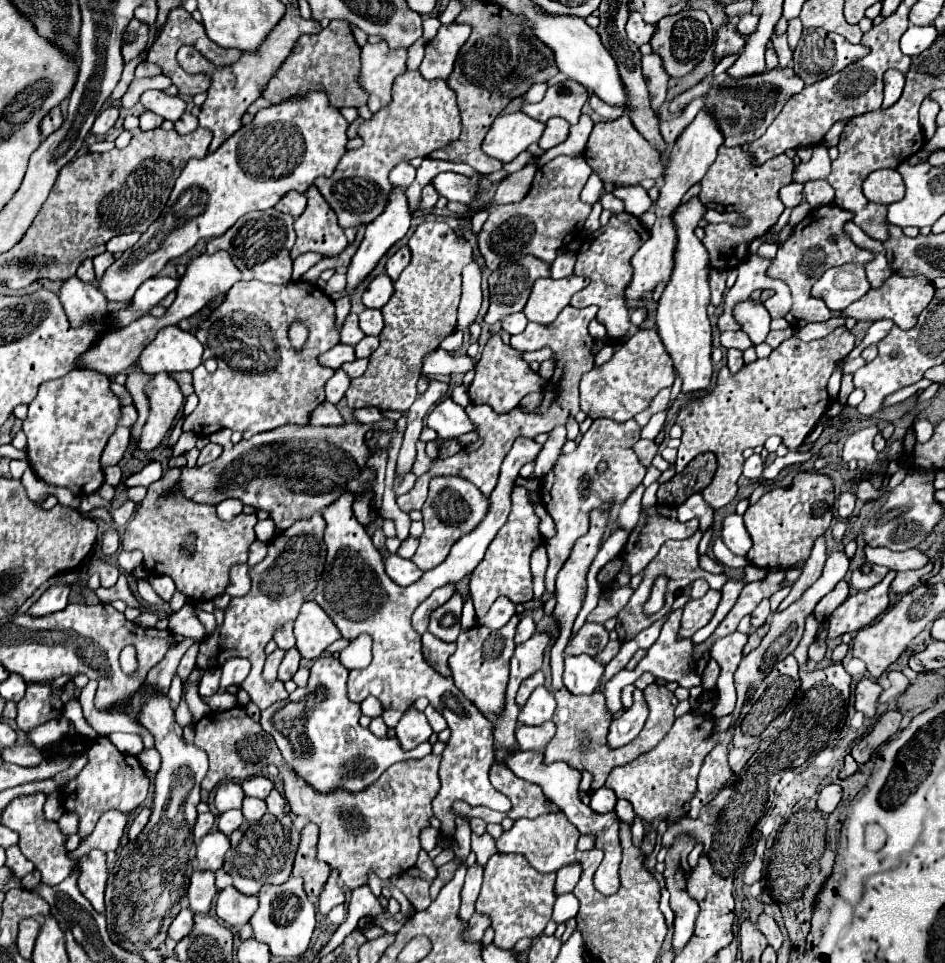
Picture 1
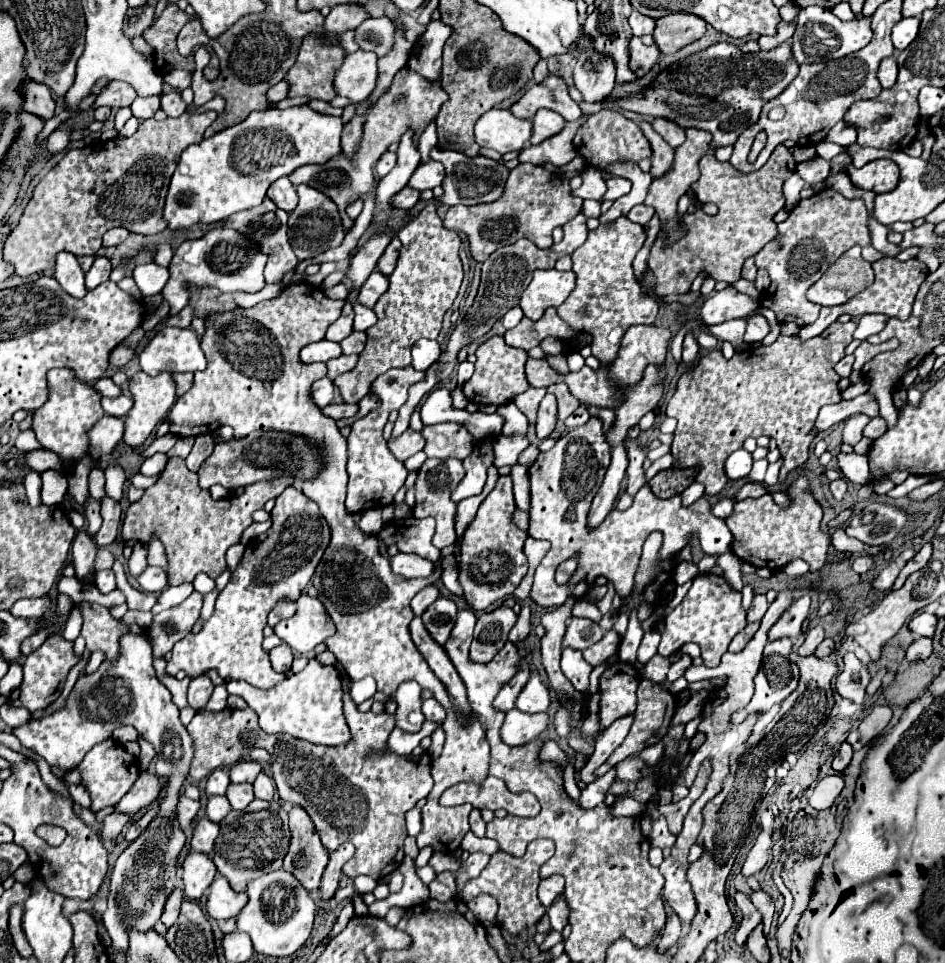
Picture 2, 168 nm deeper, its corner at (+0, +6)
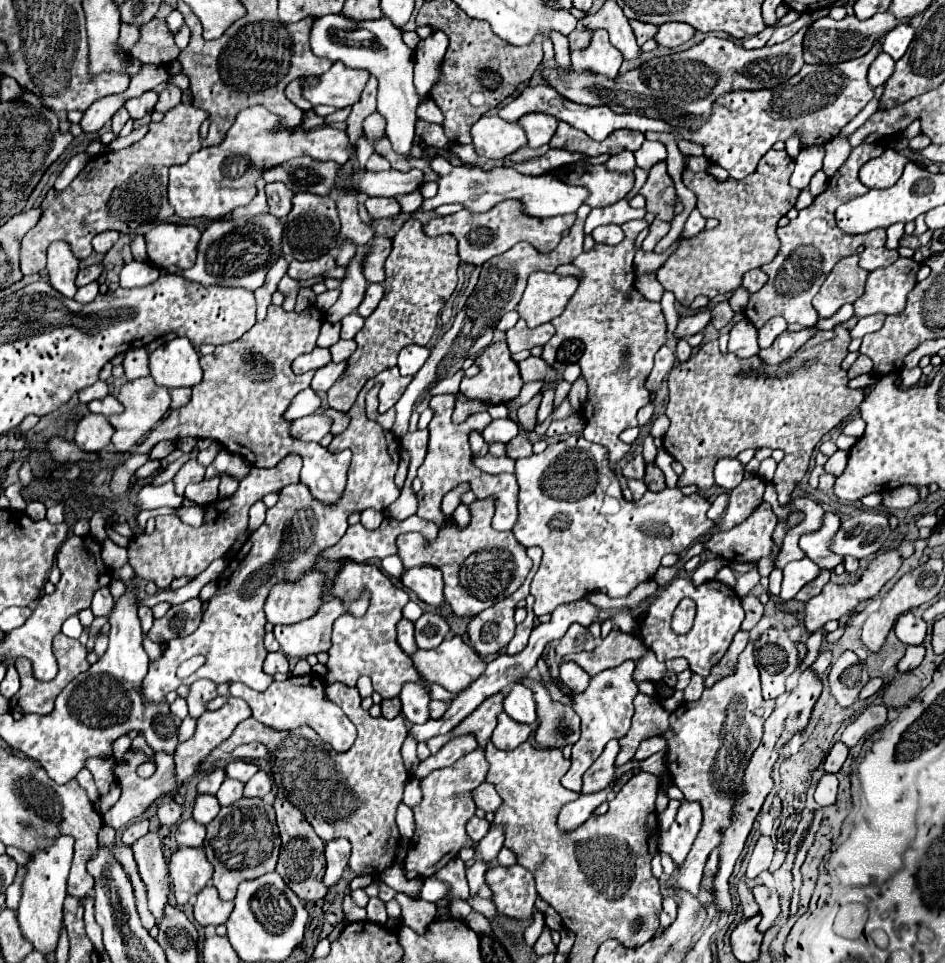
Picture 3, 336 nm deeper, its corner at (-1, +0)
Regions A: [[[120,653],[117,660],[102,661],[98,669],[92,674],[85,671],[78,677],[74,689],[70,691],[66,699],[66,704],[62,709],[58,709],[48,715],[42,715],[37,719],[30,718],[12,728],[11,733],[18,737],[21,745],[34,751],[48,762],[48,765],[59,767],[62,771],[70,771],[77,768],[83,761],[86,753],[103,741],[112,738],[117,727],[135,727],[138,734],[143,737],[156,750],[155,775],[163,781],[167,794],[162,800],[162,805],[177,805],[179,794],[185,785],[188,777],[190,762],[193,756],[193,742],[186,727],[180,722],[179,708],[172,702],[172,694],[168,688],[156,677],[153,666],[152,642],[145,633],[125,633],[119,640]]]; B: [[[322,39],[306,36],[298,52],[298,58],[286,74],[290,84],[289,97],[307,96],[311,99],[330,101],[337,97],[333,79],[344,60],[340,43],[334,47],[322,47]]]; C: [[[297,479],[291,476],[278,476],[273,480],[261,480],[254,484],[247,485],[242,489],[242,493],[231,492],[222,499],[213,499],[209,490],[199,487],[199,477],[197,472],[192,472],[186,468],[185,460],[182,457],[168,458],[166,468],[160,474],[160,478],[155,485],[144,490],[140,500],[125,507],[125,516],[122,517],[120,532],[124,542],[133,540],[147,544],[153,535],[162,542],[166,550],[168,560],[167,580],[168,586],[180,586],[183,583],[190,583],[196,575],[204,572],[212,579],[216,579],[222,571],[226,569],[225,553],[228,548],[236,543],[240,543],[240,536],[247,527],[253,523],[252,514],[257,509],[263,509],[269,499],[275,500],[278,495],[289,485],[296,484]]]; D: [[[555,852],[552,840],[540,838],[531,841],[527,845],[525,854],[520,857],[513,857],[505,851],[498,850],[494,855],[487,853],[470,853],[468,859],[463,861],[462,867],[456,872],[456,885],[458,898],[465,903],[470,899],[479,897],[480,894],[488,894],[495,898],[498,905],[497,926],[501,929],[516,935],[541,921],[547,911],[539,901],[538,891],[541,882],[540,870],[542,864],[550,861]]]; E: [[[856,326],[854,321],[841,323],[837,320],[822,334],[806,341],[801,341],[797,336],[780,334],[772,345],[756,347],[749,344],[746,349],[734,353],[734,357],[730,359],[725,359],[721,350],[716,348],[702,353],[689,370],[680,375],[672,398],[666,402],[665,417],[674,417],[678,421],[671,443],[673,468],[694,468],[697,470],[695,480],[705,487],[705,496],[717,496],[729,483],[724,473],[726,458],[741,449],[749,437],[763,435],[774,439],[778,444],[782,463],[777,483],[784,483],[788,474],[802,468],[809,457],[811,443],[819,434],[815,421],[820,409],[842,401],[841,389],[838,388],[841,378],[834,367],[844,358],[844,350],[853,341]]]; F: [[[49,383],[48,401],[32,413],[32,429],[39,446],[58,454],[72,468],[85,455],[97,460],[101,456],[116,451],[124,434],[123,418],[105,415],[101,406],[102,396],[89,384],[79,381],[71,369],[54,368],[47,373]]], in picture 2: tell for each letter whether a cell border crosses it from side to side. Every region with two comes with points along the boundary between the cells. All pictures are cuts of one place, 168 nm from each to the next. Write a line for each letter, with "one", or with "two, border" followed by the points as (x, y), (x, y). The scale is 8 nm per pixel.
A: one
B: one
C: one
D: two, border (491, 856), (479, 874), (469, 879), (460, 889), (460, 892)
E: one
F: two, border (104, 415), (96, 420), (88, 430), (89, 454)

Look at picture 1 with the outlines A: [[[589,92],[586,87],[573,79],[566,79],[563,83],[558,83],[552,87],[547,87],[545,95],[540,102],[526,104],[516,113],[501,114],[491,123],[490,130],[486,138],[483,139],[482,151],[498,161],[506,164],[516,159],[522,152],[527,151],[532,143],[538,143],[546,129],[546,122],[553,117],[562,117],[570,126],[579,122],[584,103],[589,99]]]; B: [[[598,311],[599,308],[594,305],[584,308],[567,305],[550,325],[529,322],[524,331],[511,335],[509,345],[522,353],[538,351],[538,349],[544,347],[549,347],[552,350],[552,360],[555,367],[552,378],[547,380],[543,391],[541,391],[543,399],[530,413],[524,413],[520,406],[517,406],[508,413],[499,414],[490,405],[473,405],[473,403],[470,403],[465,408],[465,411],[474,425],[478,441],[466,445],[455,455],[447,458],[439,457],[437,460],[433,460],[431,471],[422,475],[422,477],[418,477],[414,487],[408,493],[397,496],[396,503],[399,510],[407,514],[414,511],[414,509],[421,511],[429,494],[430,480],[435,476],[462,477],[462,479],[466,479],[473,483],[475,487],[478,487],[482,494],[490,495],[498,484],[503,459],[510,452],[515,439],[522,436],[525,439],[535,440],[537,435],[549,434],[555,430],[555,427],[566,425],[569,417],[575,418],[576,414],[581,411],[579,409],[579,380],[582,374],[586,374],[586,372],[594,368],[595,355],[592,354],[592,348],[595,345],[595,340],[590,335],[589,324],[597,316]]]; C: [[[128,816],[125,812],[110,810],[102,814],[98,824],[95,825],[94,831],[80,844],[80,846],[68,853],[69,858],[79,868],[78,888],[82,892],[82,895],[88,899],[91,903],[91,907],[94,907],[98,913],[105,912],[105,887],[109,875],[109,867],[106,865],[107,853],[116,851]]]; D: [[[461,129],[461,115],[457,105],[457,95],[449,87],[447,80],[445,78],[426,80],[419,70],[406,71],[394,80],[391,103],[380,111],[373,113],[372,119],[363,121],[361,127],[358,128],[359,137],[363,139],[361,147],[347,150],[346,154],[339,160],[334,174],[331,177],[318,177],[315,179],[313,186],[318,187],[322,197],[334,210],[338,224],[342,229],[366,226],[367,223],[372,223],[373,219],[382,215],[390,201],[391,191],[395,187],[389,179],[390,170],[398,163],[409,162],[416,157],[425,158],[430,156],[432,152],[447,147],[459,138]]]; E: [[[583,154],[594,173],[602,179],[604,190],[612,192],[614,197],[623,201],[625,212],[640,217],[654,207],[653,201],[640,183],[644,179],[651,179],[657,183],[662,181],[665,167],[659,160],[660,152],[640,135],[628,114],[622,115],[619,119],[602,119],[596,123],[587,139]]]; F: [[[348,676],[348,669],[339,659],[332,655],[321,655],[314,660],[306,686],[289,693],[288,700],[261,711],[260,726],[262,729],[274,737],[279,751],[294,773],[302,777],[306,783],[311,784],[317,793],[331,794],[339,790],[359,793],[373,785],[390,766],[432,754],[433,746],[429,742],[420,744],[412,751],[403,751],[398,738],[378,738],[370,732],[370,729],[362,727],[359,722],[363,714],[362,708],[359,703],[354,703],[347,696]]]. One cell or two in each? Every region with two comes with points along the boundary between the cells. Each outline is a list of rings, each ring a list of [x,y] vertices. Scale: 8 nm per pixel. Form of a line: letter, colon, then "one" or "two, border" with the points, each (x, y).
A: two, border (521, 109), (532, 118), (545, 122)
B: one
C: two, border (105, 854), (98, 848), (95, 848), (74, 863)
D: one
E: two, border (639, 185), (617, 186), (610, 191)
F: one

